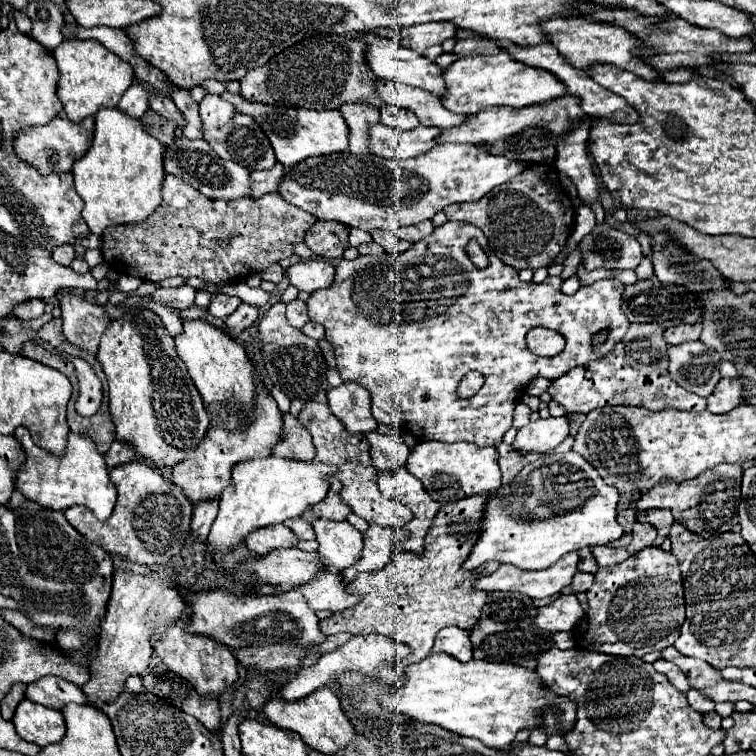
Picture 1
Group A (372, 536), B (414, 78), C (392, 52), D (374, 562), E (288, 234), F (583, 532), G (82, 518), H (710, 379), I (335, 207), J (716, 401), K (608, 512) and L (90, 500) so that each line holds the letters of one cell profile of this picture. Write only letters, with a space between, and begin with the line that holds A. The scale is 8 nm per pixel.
A D
B C
E
F K
G
H
I
J
L

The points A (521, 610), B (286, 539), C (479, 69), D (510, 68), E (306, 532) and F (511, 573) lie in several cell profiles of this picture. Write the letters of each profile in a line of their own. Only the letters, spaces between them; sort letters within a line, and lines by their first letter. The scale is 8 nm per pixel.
A
B
C D
E
F

